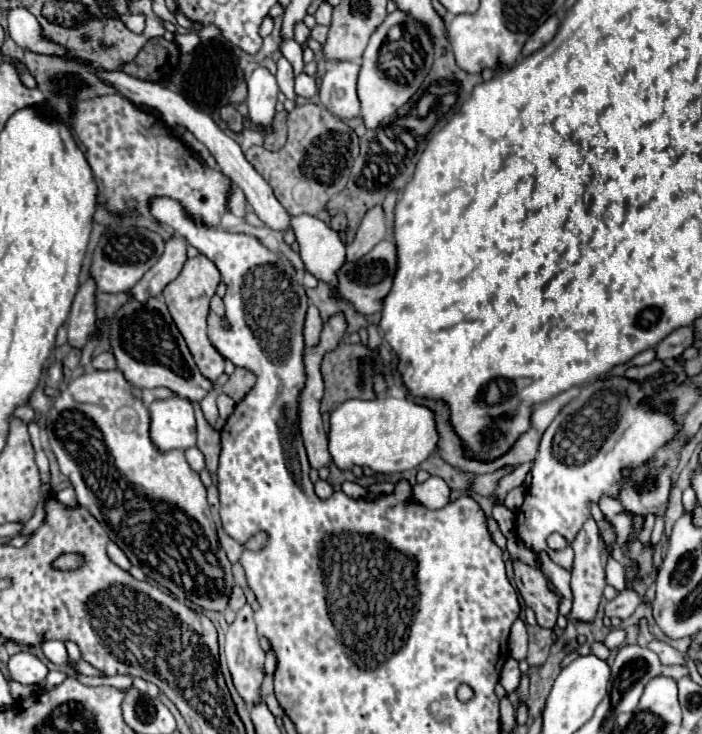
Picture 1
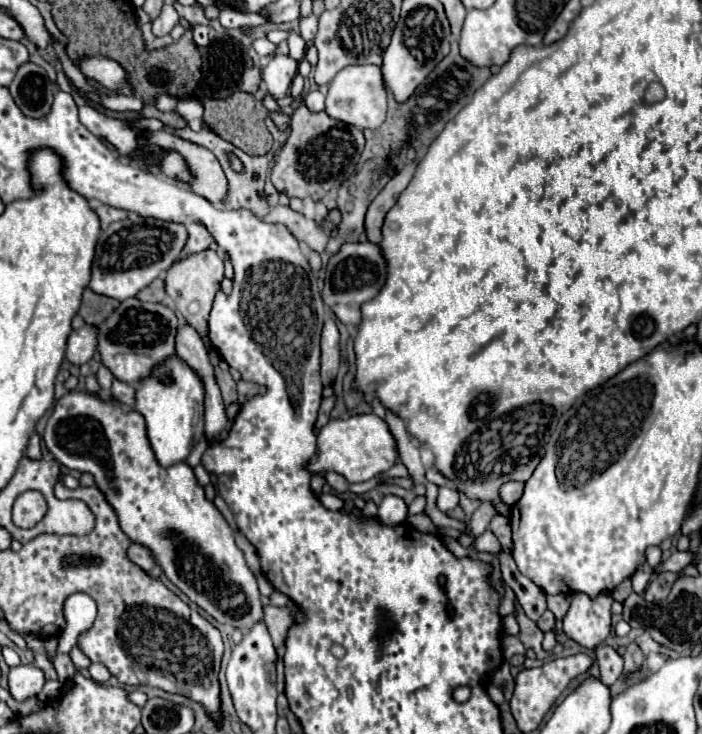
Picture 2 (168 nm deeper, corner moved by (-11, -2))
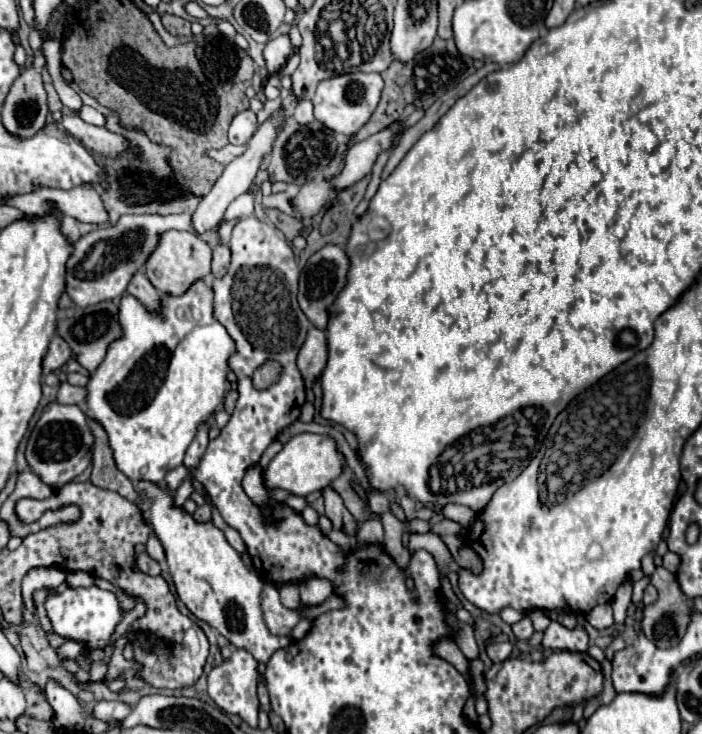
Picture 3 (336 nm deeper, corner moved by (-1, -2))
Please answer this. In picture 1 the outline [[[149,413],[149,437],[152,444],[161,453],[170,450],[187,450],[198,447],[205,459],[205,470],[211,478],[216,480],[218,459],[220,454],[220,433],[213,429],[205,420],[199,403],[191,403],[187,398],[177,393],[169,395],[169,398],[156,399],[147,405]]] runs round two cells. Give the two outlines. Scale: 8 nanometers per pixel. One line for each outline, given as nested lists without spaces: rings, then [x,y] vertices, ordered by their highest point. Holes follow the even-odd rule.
[[[177,393],[147,405],[149,437],[161,453],[196,447],[197,421],[193,403]]]
[[[193,403],[193,411],[197,421],[197,442],[196,447],[202,452],[205,459],[205,470],[211,478],[216,480],[218,459],[220,454],[220,433],[213,429],[205,420],[199,403]]]

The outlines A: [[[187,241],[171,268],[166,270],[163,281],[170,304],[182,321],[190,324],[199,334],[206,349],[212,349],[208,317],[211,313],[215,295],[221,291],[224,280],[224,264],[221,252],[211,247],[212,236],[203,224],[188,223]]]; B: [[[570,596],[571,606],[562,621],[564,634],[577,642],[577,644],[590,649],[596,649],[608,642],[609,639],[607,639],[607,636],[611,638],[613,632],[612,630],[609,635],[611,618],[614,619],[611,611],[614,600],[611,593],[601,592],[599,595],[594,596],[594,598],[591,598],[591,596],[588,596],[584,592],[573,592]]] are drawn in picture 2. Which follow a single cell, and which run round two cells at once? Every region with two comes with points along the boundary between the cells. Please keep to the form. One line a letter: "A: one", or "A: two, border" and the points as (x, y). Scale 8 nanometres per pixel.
A: two, border (212, 247), (204, 249), (199, 253), (187, 255), (176, 261)
B: one

